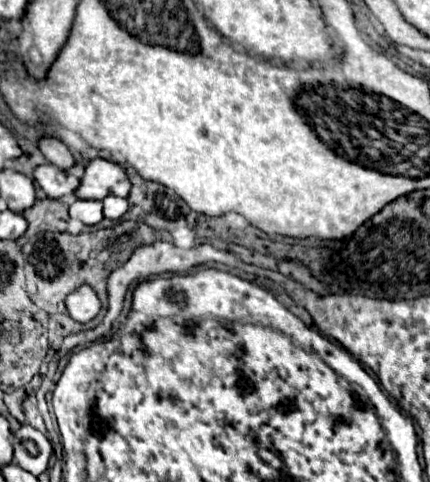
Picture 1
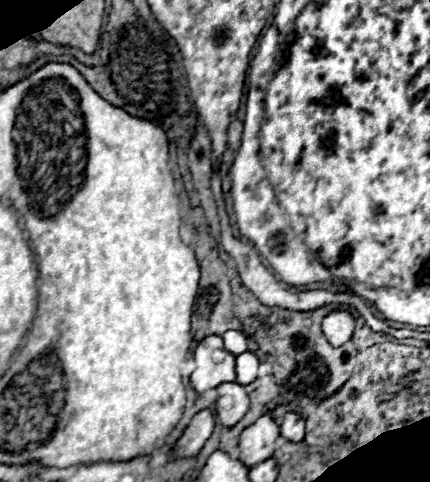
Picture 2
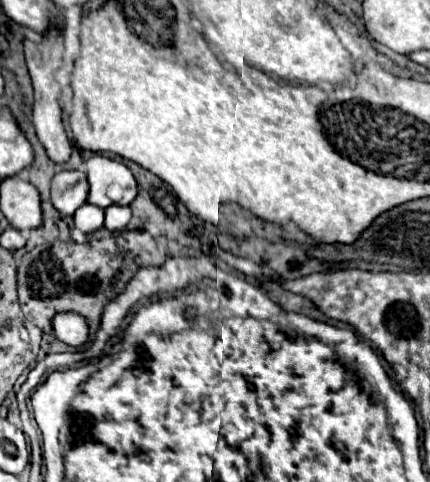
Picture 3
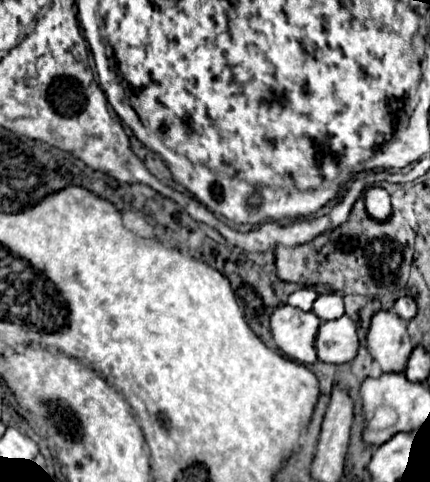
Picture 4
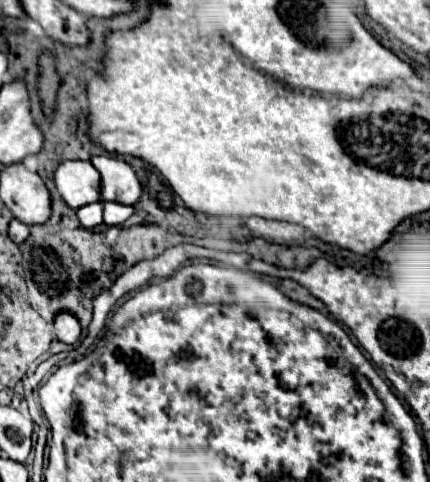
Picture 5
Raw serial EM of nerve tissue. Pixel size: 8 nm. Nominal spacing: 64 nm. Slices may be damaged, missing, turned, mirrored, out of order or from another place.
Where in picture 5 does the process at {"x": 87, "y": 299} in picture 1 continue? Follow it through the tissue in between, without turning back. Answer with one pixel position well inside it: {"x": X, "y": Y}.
{"x": 69, "y": 330}

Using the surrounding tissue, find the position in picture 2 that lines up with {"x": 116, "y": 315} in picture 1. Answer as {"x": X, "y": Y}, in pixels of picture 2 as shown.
{"x": 326, "y": 288}

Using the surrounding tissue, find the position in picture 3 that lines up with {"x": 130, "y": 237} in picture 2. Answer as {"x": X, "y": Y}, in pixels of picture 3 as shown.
{"x": 258, "y": 157}

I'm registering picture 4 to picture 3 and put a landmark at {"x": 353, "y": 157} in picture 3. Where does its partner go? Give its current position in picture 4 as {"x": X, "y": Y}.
{"x": 50, "y": 285}

